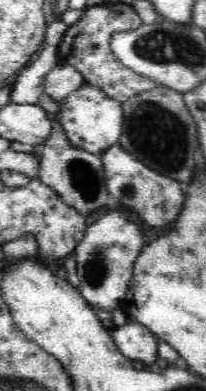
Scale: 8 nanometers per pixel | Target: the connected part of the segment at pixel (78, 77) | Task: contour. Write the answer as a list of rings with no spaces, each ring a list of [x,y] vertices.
[[[57,62],[49,75],[44,79],[44,91],[56,101],[62,103],[66,99],[68,93],[72,93],[82,83],[84,83],[84,76],[76,71],[75,67],[66,65],[62,62]]]

